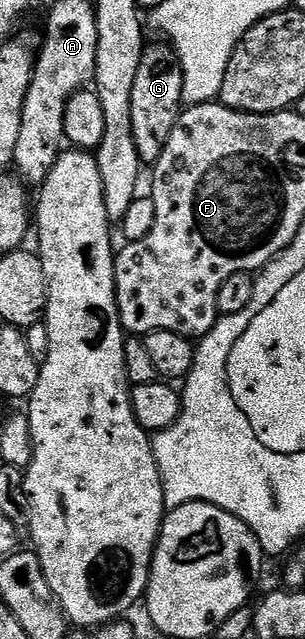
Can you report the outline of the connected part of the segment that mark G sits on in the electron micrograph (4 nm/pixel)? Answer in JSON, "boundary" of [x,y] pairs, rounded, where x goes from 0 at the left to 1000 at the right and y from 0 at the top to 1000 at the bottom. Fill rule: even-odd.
{"boundary":[[[518,64],[472,70],[436,130],[436,219],[449,219],[449,238],[472,257],[505,257],[528,244],[600,166],[593,94],[557,64]]]}

